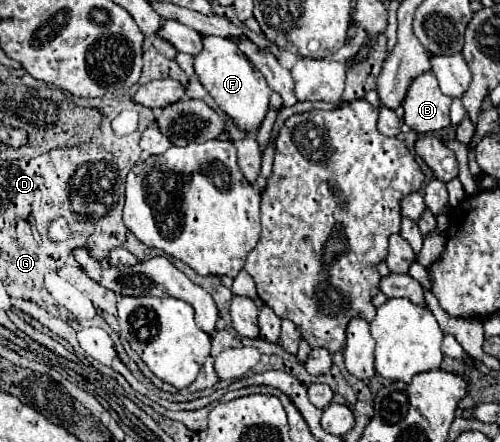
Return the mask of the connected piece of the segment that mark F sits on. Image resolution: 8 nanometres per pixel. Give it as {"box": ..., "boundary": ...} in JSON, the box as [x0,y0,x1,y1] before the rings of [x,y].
{"box":[195,36,269,134],"boundary":[[[203,36],[203,50],[195,56],[195,74],[217,106],[237,124],[239,130],[251,134],[257,132],[267,110],[269,110],[269,90],[263,74],[257,74],[257,68],[229,42],[219,36]]]}

